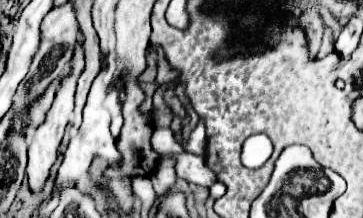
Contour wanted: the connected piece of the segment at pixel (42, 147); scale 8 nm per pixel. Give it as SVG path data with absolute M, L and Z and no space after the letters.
M80 40L76 44L76 50L74 50L74 58L70 60L70 66L72 66L72 74L62 82L58 94L56 94L56 100L48 112L48 118L46 122L34 132L32 136L32 142L30 142L30 150L28 150L28 168L26 168L26 174L28 174L28 184L30 184L30 190L32 194L40 194L44 190L44 184L46 180L50 178L50 170L58 158L58 148L60 148L60 142L64 138L64 130L70 122L70 114L74 112L74 90L76 90L76 78L80 76L80 72L84 70L84 52L80 48Z

